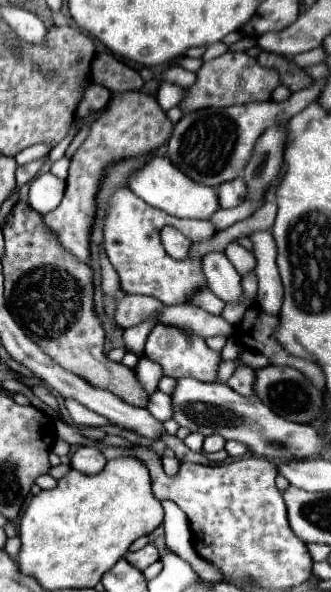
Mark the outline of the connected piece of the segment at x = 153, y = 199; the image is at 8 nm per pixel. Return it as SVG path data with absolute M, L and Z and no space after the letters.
M154 155L136 173L132 173L128 177L128 187L138 197L142 197L148 205L152 205L156 209L162 209L162 211L166 211L166 213L170 213L174 217L210 219L210 215L220 207L218 197L216 197L216 189L192 181L184 173L180 173L180 169L176 169L170 163L168 157L160 157L160 155Z

